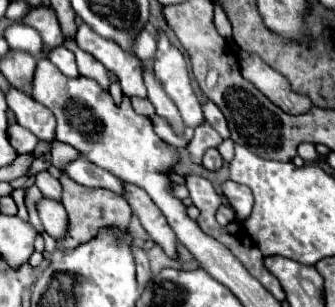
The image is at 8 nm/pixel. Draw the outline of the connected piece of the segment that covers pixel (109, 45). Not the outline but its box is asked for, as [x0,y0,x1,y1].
[75,22,147,98]

